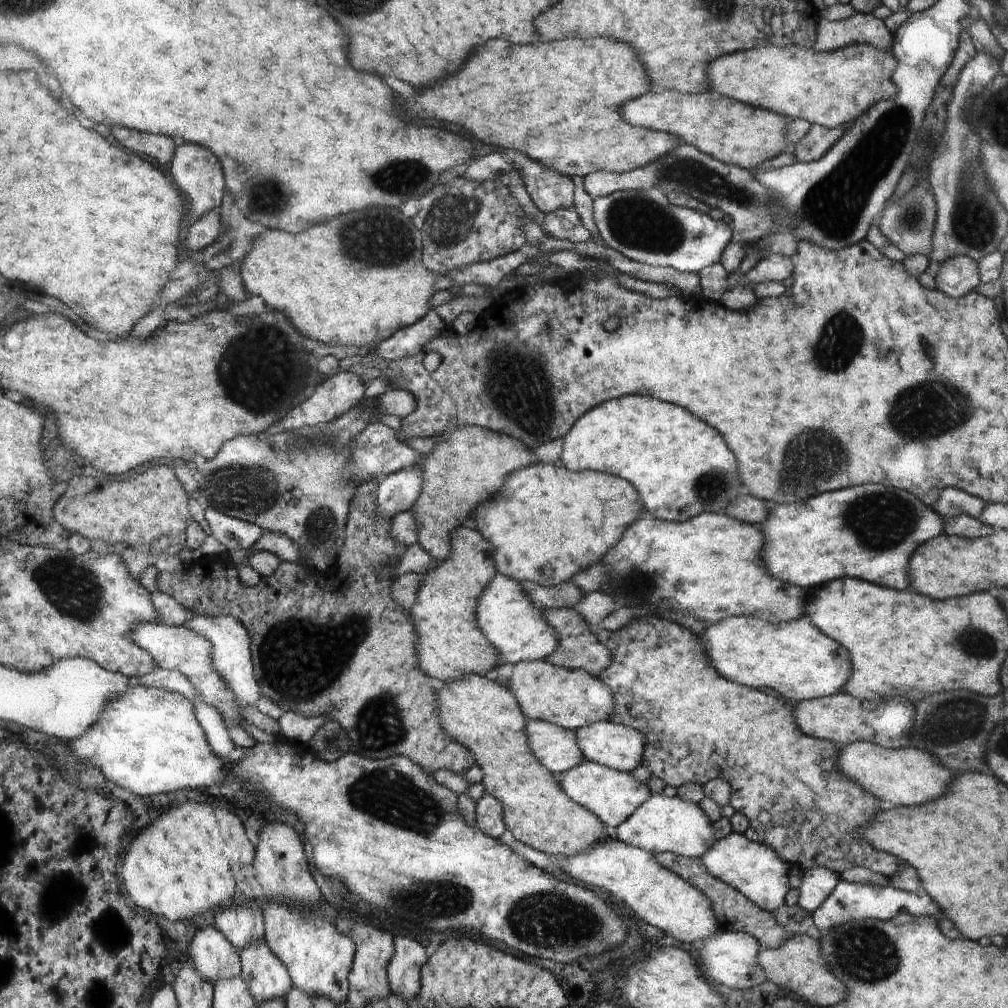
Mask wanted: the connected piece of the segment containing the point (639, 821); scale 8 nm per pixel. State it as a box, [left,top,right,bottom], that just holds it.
[611,793,717,858]

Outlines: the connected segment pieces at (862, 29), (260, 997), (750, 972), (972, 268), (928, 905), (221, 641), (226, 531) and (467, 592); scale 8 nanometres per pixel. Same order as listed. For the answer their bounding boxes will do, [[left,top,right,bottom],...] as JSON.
[[814,13,893,52],[241,939,293,1007],[697,931,767,993],[935,255,981,298],[813,880,947,935],[187,616,261,705],[206,506,269,550],[410,525,501,683]]

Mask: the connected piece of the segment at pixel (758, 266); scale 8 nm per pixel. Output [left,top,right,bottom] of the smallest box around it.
[746,253,793,282]

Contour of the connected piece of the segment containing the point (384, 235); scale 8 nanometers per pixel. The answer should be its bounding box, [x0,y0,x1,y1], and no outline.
[242,208,437,347]

